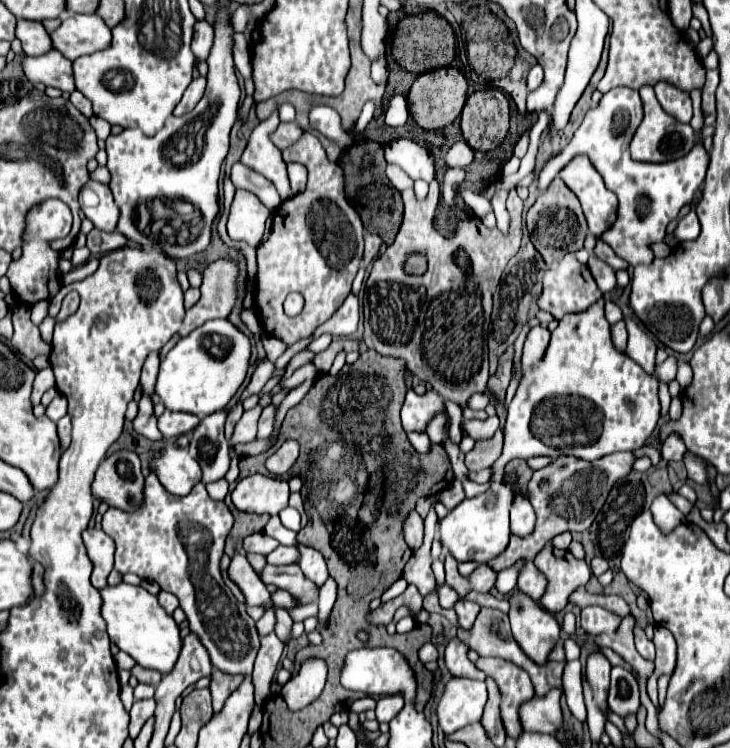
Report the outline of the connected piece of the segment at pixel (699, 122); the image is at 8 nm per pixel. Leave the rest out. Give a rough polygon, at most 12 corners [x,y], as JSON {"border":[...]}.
{"border":[[701,91],[691,93],[693,117],[690,125],[699,132],[704,126]]}

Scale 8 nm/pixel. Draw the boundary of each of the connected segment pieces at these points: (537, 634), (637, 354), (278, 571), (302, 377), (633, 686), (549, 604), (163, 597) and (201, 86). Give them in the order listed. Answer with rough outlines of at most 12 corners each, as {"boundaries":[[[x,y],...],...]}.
{"boundaries":[[[525,593],[509,603],[515,641],[537,665],[561,625]],[[627,319],[625,353],[649,375],[655,373],[657,345],[635,319]],[[297,563],[267,565],[265,585],[289,591],[299,605],[315,603],[319,587]],[[312,362],[298,368],[281,388],[295,388],[307,379],[315,379],[318,370]],[[613,667],[609,709],[625,719],[641,701],[635,677]],[[547,545],[535,567],[547,587],[539,603],[559,613],[591,567],[569,551]],[[159,591],[161,607],[167,613],[179,607],[179,599],[169,591]],[[195,77],[173,115],[189,113],[205,91],[205,77]]]}

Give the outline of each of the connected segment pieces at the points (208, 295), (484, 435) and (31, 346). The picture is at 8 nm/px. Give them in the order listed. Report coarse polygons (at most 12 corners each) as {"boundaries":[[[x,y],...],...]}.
{"boundaries":[[[239,261],[203,269],[201,299],[187,309],[179,337],[237,303]],[[499,417],[485,421],[471,419],[461,423],[463,431],[485,441],[499,429]],[[17,303],[9,345],[27,361],[51,347],[33,325],[31,309]]]}

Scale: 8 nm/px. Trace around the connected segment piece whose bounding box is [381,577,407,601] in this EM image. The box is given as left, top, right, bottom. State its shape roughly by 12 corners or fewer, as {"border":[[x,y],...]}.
{"border":[[401,577],[385,593],[383,601],[401,595],[407,587],[407,581]]}

